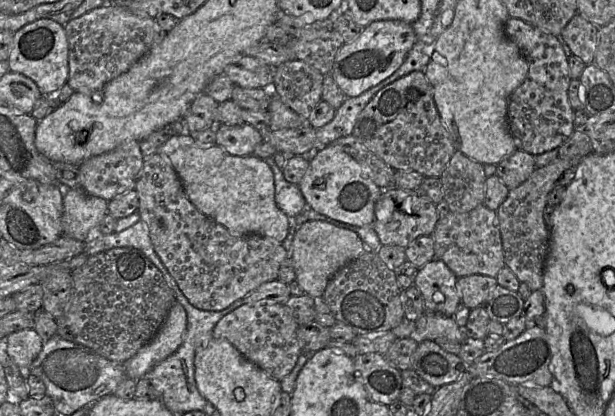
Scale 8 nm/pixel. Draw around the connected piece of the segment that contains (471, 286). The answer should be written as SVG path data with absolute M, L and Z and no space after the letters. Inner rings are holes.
M474 274L457 278L461 304L470 310L484 306L496 284L495 277L486 275Z

